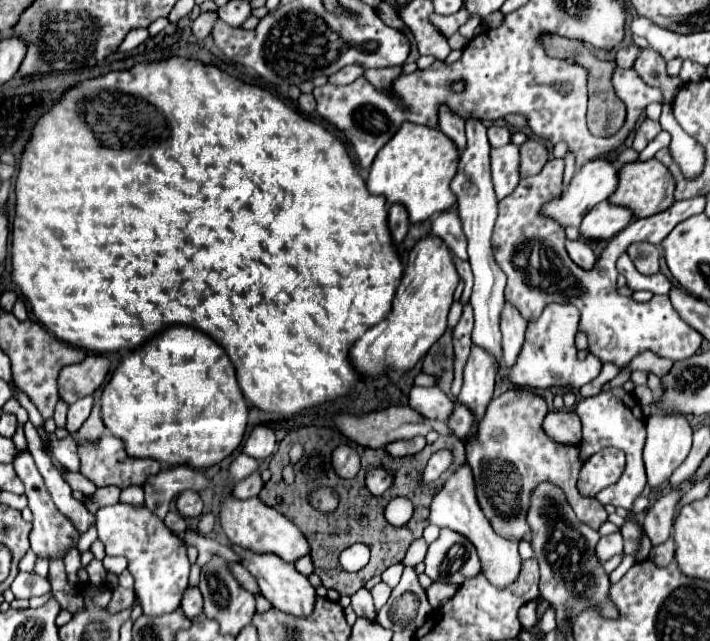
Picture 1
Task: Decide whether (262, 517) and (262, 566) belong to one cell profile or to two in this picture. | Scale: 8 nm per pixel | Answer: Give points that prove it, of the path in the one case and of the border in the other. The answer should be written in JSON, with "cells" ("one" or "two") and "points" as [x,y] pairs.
{"cells":"two","points":[[232,546],[245,549],[247,552],[257,554],[257,556],[278,556],[281,557],[282,561],[285,561],[285,564],[295,566]]}

